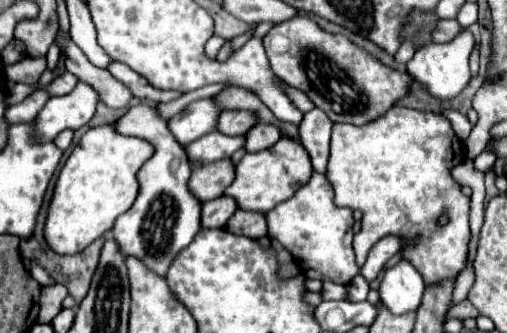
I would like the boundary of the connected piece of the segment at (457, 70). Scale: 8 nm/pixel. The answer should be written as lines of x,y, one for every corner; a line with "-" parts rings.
463,30
455,40
447,42
447,44
427,44
425,48
417,50
415,56
405,64
407,66
407,74
419,82
429,96
437,98
437,100
451,100
457,94
461,94
461,90
469,84
469,54
475,46
473,36

